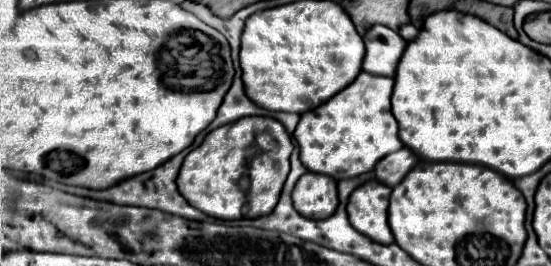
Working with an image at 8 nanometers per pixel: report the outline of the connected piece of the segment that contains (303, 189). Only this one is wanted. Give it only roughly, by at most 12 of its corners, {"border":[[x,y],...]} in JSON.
{"border":[[303,174],[293,190],[295,210],[311,220],[337,208],[337,182]]}

